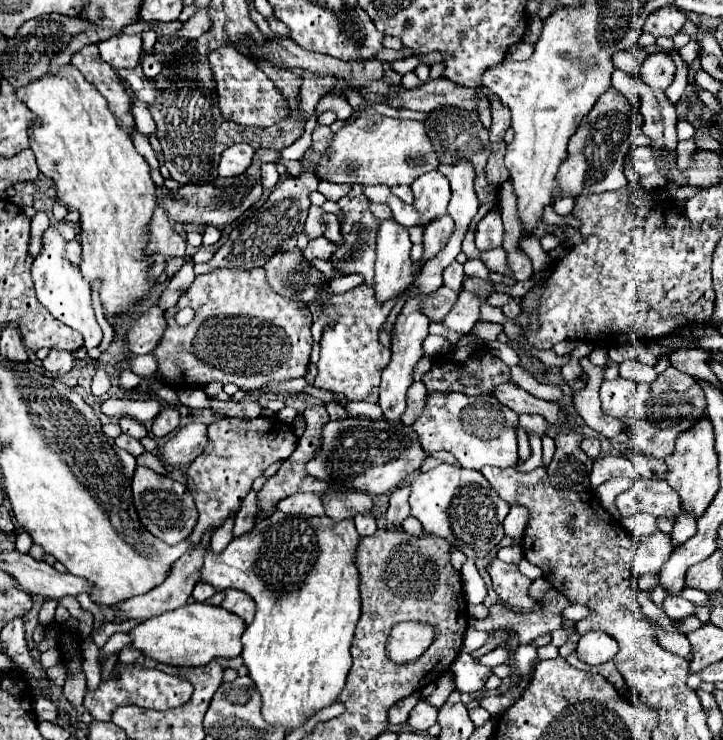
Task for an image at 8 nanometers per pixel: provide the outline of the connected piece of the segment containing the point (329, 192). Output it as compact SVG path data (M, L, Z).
M322 181L318 185L318 191L330 199L330 201L338 201L342 195L346 195L350 191L350 185L336 185L336 183L328 183L328 181Z

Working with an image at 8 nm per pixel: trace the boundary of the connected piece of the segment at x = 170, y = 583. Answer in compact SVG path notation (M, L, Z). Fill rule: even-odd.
M196 547L194 551L188 551L184 553L172 567L168 579L164 583L160 583L158 587L154 587L152 591L144 593L144 595L138 595L138 597L132 597L132 599L126 599L122 603L116 603L116 605L100 605L100 611L102 611L102 625L106 623L114 623L118 619L148 619L148 617L156 617L164 611L172 611L172 609L178 609L180 605L184 605L188 601L188 597L192 595L192 589L194 585L198 583L196 579L196 571L200 569L200 551L204 551L204 547Z

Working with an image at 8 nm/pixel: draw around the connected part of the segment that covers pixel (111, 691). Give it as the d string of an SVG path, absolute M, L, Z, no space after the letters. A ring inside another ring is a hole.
M120 667L120 677L114 679L110 677L108 681L100 683L100 687L90 693L86 691L84 695L84 707L92 713L96 721L110 721L112 711L120 705L138 705L146 709L172 709L182 703L186 703L192 695L192 685L180 677L162 673L158 669L146 669L146 667Z

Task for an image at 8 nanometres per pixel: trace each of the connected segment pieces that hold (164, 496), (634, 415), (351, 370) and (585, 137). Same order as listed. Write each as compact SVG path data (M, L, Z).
M136 467L134 479L132 479L132 499L142 525L154 537L162 539L168 545L176 545L182 539L186 539L198 523L198 511L188 487L170 477L158 475L148 467Z
M668 367L652 383L638 383L630 397L630 411L626 413L626 421L630 423L632 431L632 447L648 457L666 459L674 451L676 437L682 431L692 429L704 417L704 409L706 399L700 383L690 375Z
M358 285L356 289L336 295L332 299L332 305L338 311L338 319L336 319L334 327L324 329L324 333L322 333L322 341L320 341L322 353L320 353L320 361L318 361L318 375L314 379L314 387L342 393L350 401L378 403L376 391L380 385L380 373L390 363L390 349L386 349L378 341L378 331L380 331L382 323L386 321L390 309L396 303L400 303L402 297L404 297L404 293L398 299L378 305L372 289Z
M606 91L600 95L594 109L582 119L580 127L570 137L568 157L562 161L556 175L554 199L604 193L624 187L628 181L622 173L622 161L628 155L634 137L640 133L642 123L640 99L630 103L624 95L616 95L616 91Z

